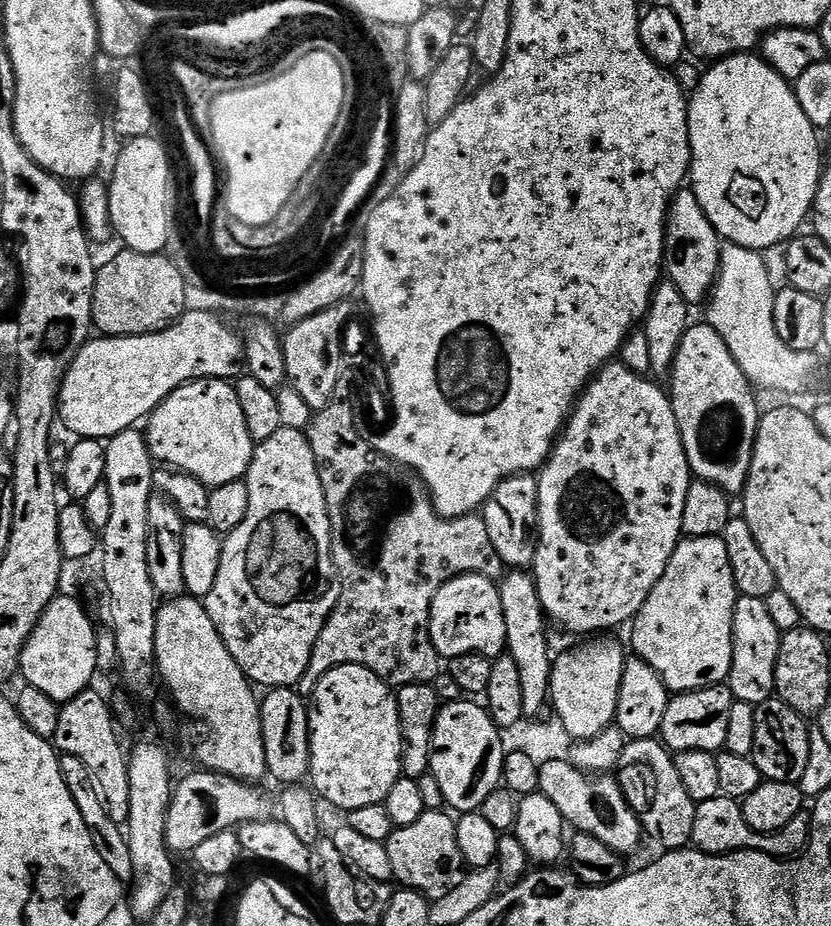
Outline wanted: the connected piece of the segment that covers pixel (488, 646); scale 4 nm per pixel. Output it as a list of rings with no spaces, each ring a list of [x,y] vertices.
[[[473,574],[446,582],[446,586],[434,594],[428,633],[436,647],[436,655],[445,661],[462,654],[482,654],[493,658],[505,655],[508,646],[506,618],[503,617],[497,581]]]

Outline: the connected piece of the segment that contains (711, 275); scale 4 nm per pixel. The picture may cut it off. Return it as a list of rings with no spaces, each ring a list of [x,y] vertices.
[[[681,190],[672,197],[668,219],[664,226],[664,267],[666,278],[678,286],[682,298],[690,306],[703,305],[711,297],[716,280],[720,277],[720,250],[722,241],[714,230],[702,202],[690,190]]]

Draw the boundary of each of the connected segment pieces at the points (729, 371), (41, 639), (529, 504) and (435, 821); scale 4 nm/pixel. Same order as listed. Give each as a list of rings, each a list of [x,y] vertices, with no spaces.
[[[693,323],[686,330],[678,346],[670,383],[672,383],[672,388],[670,387],[672,409],[678,418],[682,446],[686,450],[686,458],[688,465],[692,467],[693,477],[710,482],[729,494],[743,493],[750,474],[750,462],[756,445],[762,407],[760,408],[759,402],[756,401],[757,393],[754,391],[753,384],[746,378],[738,362],[734,362],[734,354],[730,354],[726,342],[713,330],[711,324]]]
[[[60,594],[50,602],[50,606],[46,606],[34,634],[30,634],[30,638],[22,650],[22,658],[20,659],[19,675],[28,679],[25,680],[27,687],[42,690],[42,694],[54,698],[61,706],[73,700],[78,694],[89,691],[93,687],[92,679],[98,676],[95,656],[98,628],[97,625],[92,625],[87,610],[76,599],[75,595]]]
[[[521,474],[504,480],[490,494],[484,504],[482,515],[498,556],[505,567],[524,570],[535,563],[537,542],[539,540],[538,480],[535,475]]]
[[[426,810],[418,822],[396,828],[390,834],[387,845],[395,883],[420,892],[429,901],[446,898],[446,894],[450,894],[454,886],[459,886],[466,875],[464,855],[458,846],[456,820],[447,811]]]

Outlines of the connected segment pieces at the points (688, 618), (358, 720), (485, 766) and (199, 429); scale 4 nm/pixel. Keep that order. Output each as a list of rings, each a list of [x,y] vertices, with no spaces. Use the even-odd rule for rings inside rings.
[[[689,536],[681,539],[679,546],[674,550],[662,578],[654,586],[650,598],[642,606],[642,610],[631,621],[632,628],[632,648],[637,657],[645,660],[655,672],[664,680],[664,685],[668,688],[669,693],[679,694],[681,692],[693,692],[699,688],[709,688],[715,684],[724,684],[730,674],[732,665],[732,619],[734,618],[734,606],[738,599],[734,574],[730,570],[730,554],[726,554],[726,542],[720,536]]]
[[[343,664],[332,668],[320,679],[316,693],[310,697],[308,725],[312,731],[310,734],[311,787],[325,801],[328,799],[334,807],[344,808],[345,813],[358,810],[358,806],[383,804],[390,790],[394,790],[394,782],[402,778],[400,767],[404,757],[400,715],[393,689],[370,670],[357,664]]]
[[[468,698],[445,703],[436,716],[432,735],[430,775],[438,782],[445,805],[456,814],[481,811],[486,798],[501,787],[504,778],[506,747],[501,729],[492,721],[487,707],[476,703],[480,702]]]
[[[213,378],[183,384],[153,410],[146,421],[146,435],[157,465],[190,474],[209,490],[248,475],[254,442],[246,430],[236,389],[229,381]]]

